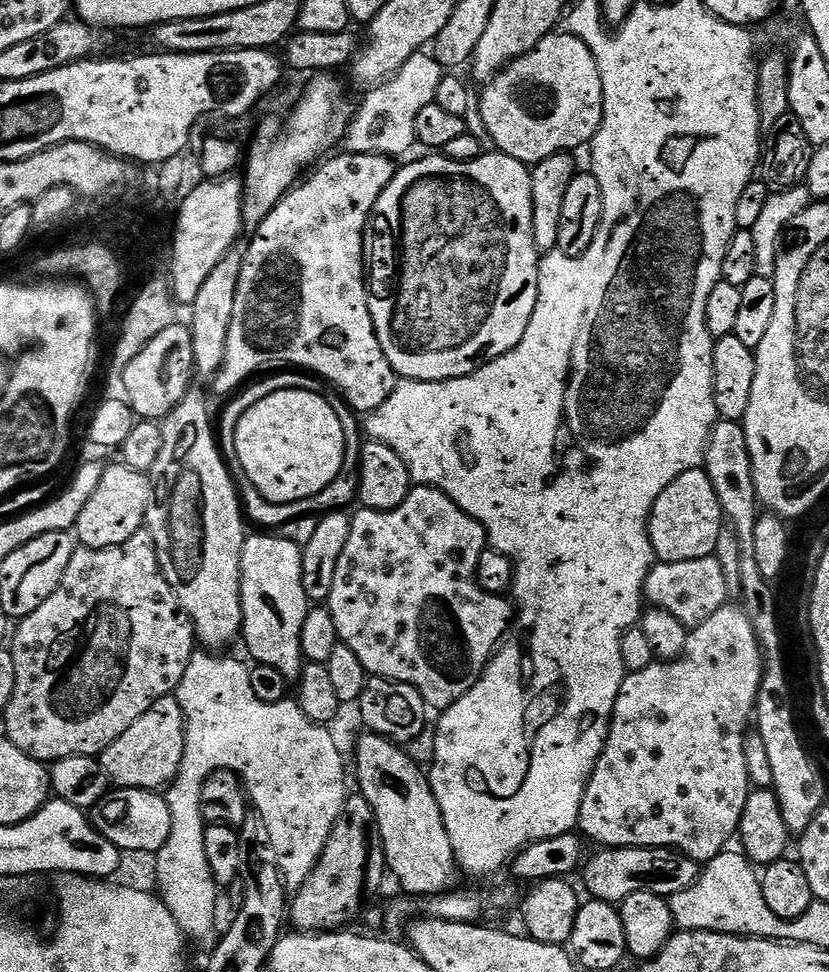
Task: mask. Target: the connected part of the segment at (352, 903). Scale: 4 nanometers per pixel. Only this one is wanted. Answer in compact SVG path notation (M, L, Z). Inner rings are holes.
M349 795L310 878L291 897L291 927L302 932L335 932L351 925L348 923L359 914L360 907L362 912L367 900L379 890L384 876L384 843L374 810L364 796Z

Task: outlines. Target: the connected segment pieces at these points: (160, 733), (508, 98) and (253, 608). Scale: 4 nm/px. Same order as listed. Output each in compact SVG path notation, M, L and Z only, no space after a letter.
M175 695L163 696L122 738L113 742L98 759L106 770L109 781L116 788L144 788L148 792L167 789L172 780L185 767L184 711Z
M556 30L551 34L543 36L533 49L526 54L522 54L516 60L510 61L504 68L501 68L491 80L483 85L484 93L480 96L480 120L484 123L484 128L488 131L488 136L493 140L495 147L501 152L505 152L510 158L514 158L518 162L535 166L538 162L542 162L546 158L550 158L559 152L572 152L583 146L591 145L596 132L600 128L600 123L604 117L604 95L602 94L602 78L598 74L598 66L594 62L594 54L586 46L586 42L582 42L576 36L566 30Z
M277 534L264 535L268 536L249 535L240 555L240 609L244 615L242 641L256 664L274 666L274 670L282 670L287 680L296 682L306 663L302 650L302 622L306 622L310 607L302 586L302 548Z

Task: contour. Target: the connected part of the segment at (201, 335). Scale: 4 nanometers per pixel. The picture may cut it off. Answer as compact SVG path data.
M237 246L224 255L222 262L210 270L210 278L202 282L202 290L198 290L198 298L190 305L192 320L192 341L194 342L194 372L205 382L211 381L216 375L216 369L220 367L224 358L226 346L226 334L230 330L230 318L234 318L234 298L238 295L238 278L242 274L244 265L244 248Z

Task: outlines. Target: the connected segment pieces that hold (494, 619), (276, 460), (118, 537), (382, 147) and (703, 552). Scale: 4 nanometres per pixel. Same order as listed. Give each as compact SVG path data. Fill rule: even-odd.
M423 486L413 487L406 502L402 502L402 506L398 506L393 512L379 512L365 507L361 507L359 511L360 513L352 516L350 539L346 542L346 550L342 550L342 558L338 558L338 570L334 570L334 590L330 590L326 601L326 606L334 618L334 630L338 630L340 635L340 643L354 650L358 662L362 662L369 676L381 676L387 680L397 680L414 686L422 694L429 709L443 710L454 706L458 698L465 696L480 681L489 660L496 655L496 649L509 635L514 624L513 601L507 595L495 596L482 590L482 586L476 581L478 558L485 548L489 547L484 525L470 518L470 514L466 514L466 510L458 507L445 492Z
M284 389L272 393L255 402L241 414L241 420L234 434L235 449L238 459L250 482L262 494L264 500L272 504L293 504L299 500L308 500L314 494L326 490L344 465L344 453L350 444L344 437L344 424L336 413L336 408L320 392L307 392L304 389Z
M119 462L109 463L98 482L98 490L90 494L90 502L86 502L86 506L82 506L82 514L78 514L74 529L77 541L85 548L109 548L126 542L126 538L145 527L144 519L151 496L152 485L145 473L130 470L130 466Z
M397 74L373 87L372 92L364 100L364 105L356 112L348 133L344 136L344 148L358 154L374 154L375 156L390 156L399 158L403 152L408 152L416 144L414 134L414 118L418 110L426 102L425 97L412 92L408 96L409 85L403 76Z
M703 468L686 470L654 502L652 512L648 515L648 537L657 561L690 562L694 558L706 558L715 553L718 538L725 531L724 511L718 502L718 494L714 494L714 486L710 486L710 478Z

